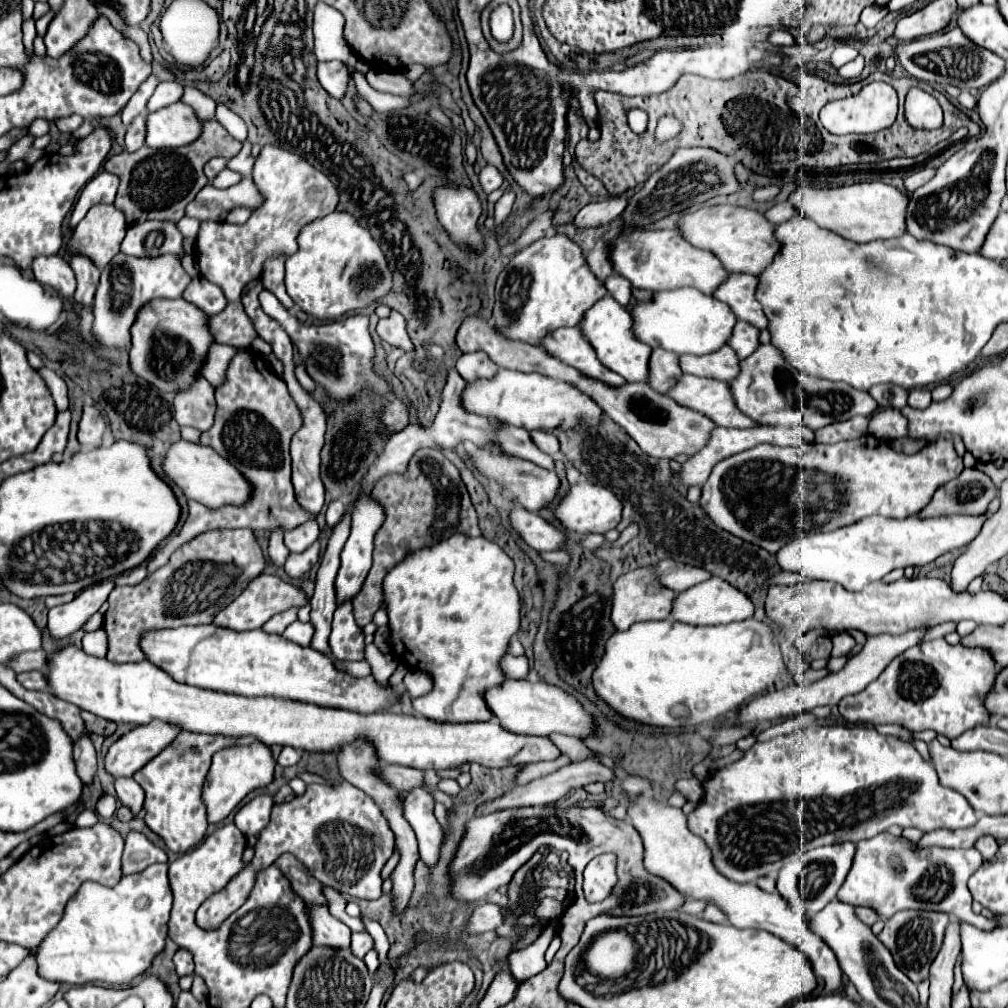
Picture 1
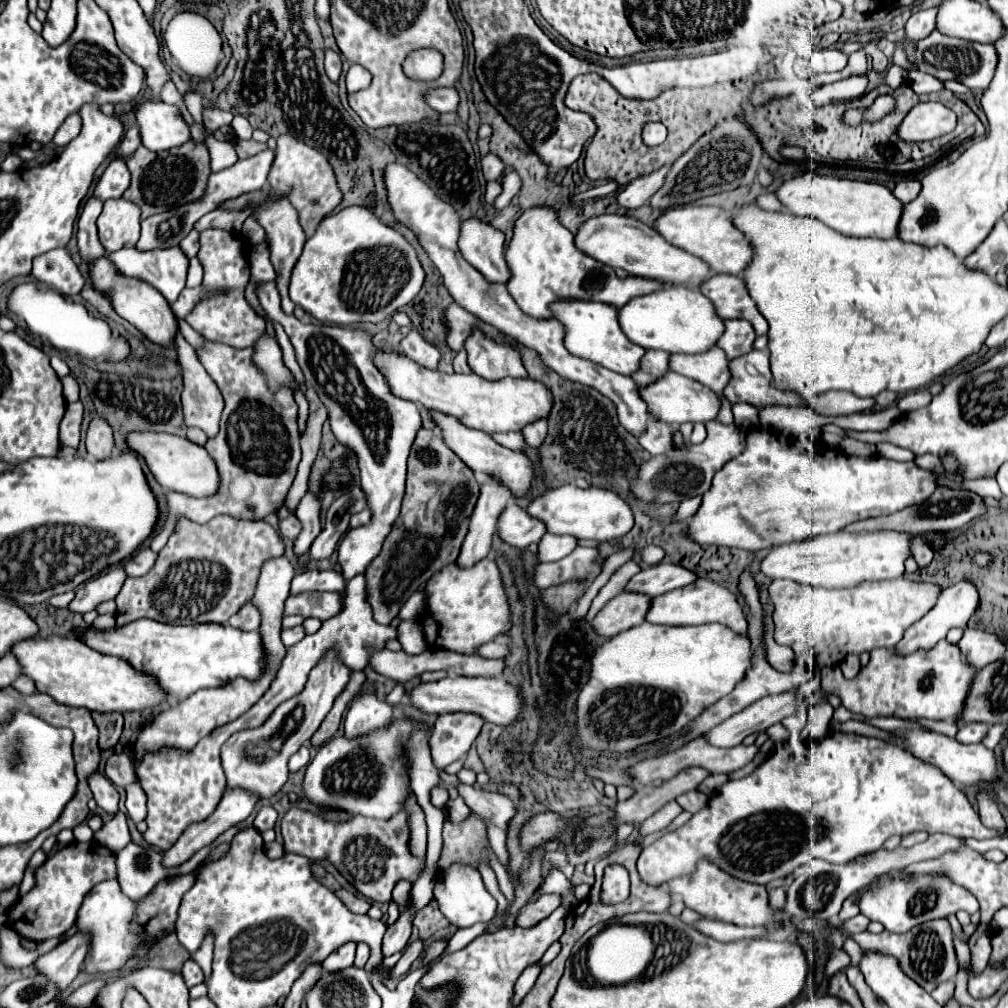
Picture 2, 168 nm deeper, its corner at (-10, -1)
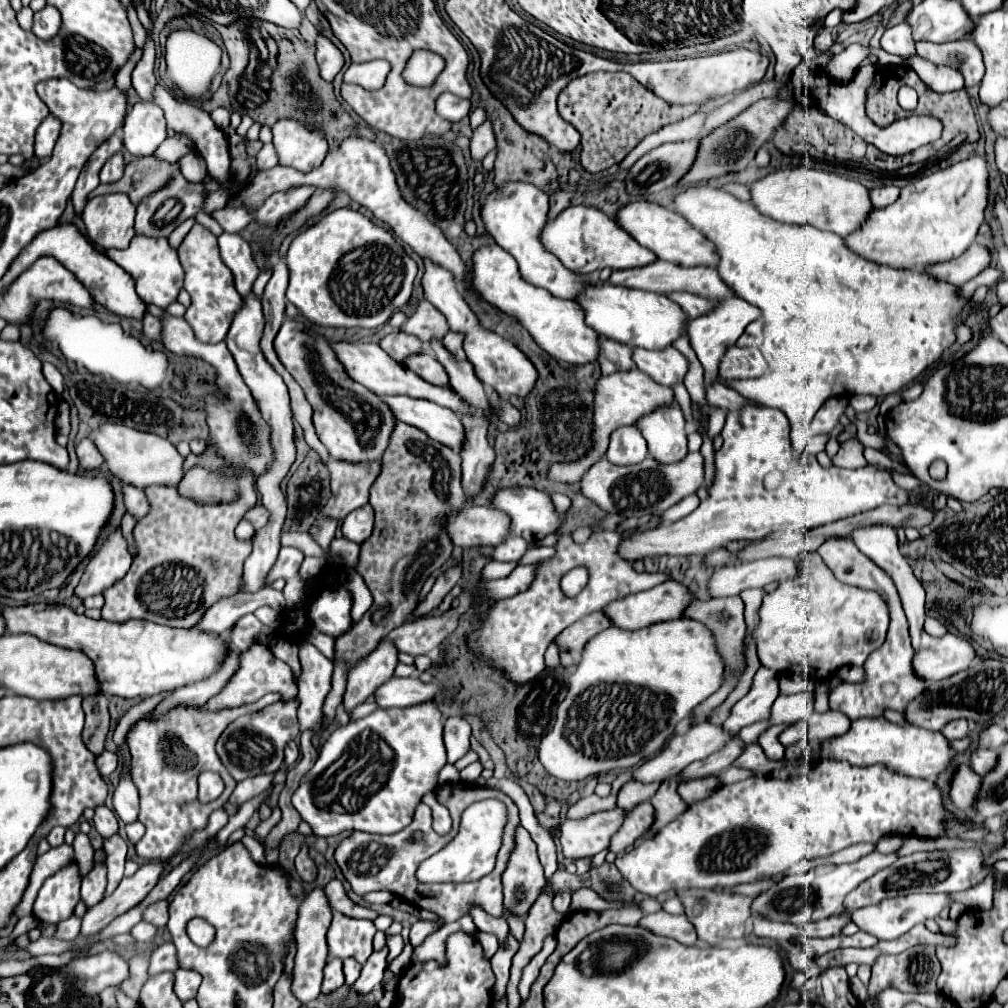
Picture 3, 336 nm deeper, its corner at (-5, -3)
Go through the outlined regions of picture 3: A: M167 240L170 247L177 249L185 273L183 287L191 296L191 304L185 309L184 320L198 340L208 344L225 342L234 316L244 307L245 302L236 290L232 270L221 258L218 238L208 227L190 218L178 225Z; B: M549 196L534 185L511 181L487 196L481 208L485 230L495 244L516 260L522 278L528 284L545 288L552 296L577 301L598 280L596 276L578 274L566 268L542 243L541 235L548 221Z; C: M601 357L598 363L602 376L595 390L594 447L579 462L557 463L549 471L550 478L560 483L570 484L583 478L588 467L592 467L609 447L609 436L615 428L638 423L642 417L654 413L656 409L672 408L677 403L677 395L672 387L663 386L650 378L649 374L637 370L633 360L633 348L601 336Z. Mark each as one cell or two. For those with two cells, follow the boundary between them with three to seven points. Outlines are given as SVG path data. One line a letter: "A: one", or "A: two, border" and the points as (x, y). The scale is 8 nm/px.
A: two, border (195, 222), (185, 235), (178, 248)
B: one
C: two, border (636, 369), (619, 372), (602, 375)

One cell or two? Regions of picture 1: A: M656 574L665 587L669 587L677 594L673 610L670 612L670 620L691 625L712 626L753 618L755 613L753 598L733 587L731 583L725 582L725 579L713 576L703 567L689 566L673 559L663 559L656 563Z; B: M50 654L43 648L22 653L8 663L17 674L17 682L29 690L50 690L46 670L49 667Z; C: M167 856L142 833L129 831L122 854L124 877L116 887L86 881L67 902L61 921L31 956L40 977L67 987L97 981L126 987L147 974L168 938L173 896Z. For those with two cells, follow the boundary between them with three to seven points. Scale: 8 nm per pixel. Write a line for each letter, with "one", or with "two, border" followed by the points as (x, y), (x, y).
A: two, border (713, 576), (695, 584), (677, 594)
B: two, border (45, 672), (33, 669), (17, 674)
C: two, border (167, 864), (154, 863), (138, 872), (127, 873), (124, 876)

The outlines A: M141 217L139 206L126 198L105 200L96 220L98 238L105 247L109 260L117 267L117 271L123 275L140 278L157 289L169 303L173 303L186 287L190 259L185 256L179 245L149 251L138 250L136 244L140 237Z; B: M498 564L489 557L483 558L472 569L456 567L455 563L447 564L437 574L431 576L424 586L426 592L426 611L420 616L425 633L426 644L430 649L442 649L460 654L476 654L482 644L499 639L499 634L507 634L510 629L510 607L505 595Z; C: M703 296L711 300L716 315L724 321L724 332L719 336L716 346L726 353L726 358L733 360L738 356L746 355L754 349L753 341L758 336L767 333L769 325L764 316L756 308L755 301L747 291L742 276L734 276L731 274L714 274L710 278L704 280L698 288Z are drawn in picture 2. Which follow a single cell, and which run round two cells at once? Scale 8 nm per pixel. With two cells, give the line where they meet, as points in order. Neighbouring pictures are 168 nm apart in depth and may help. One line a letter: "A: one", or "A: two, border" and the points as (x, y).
A: two, border (135, 247), (122, 247), (108, 253)
B: one
C: two, border (724, 321), (729, 318), (746, 319), (754, 329), (756, 336)

